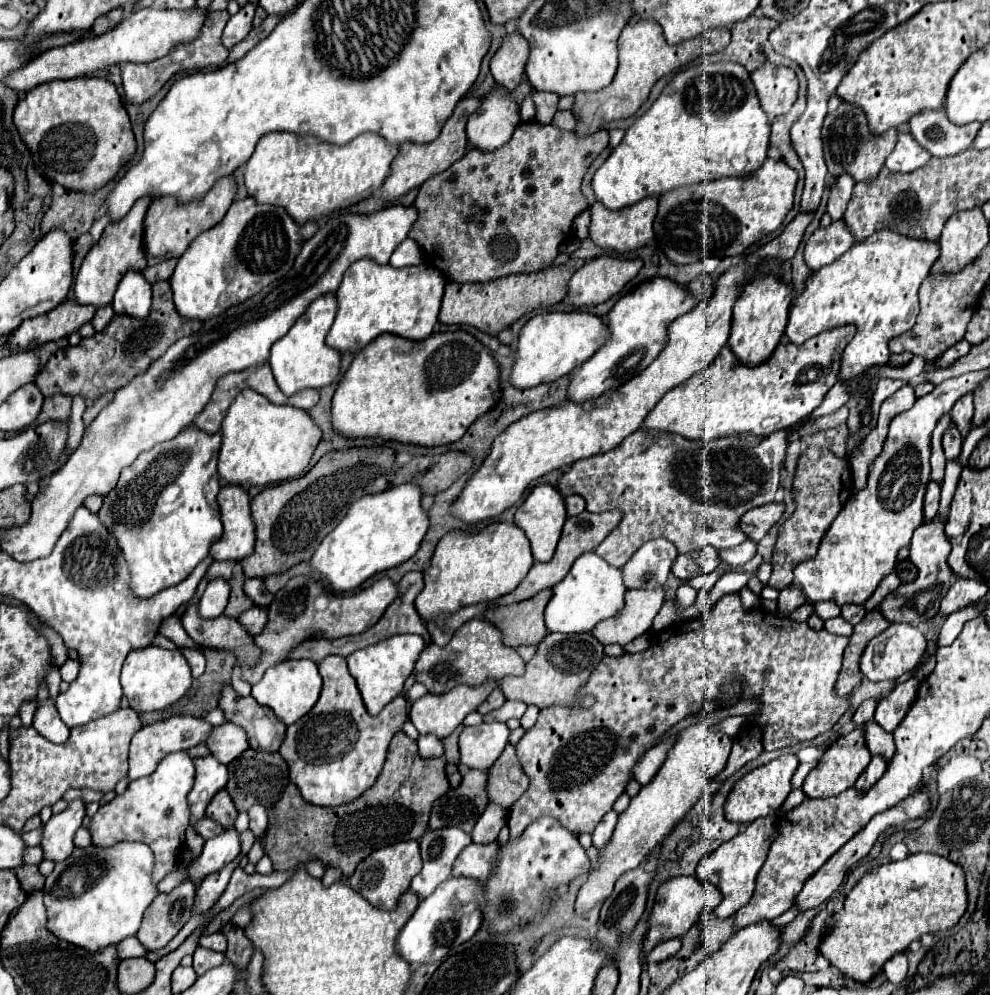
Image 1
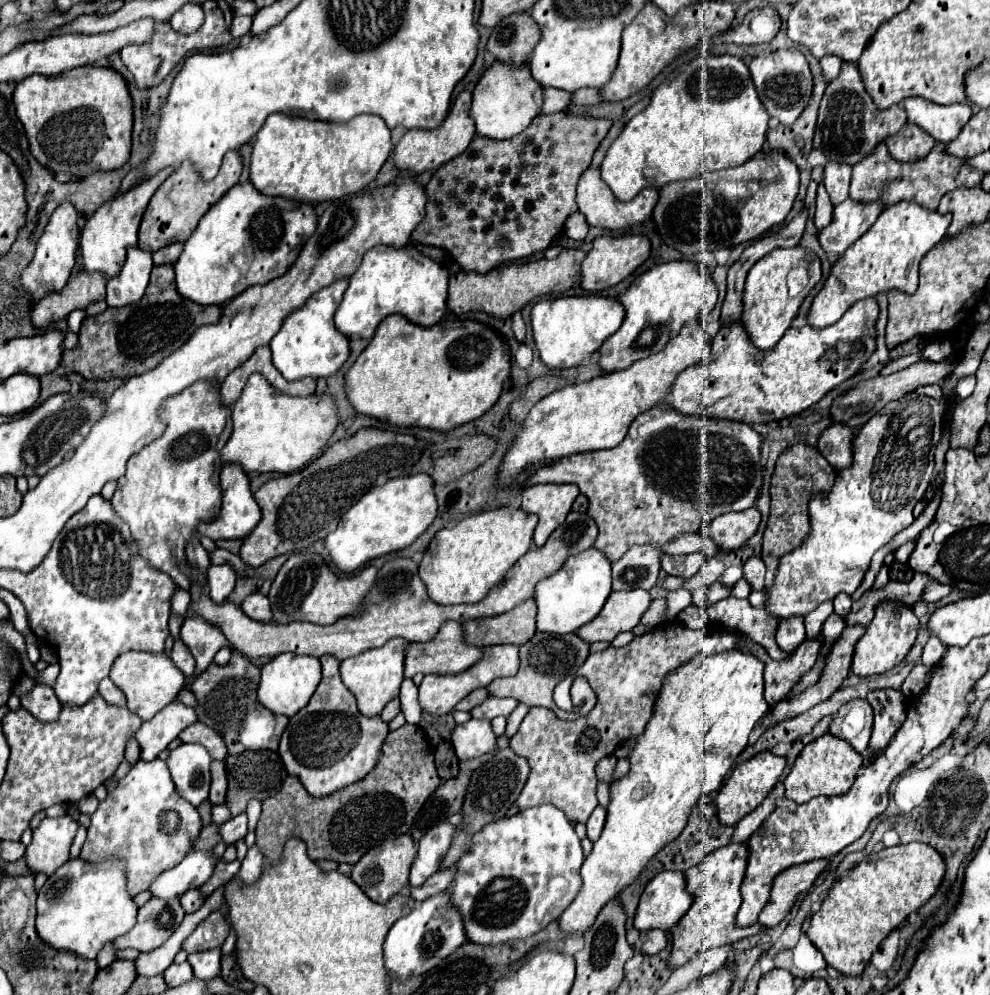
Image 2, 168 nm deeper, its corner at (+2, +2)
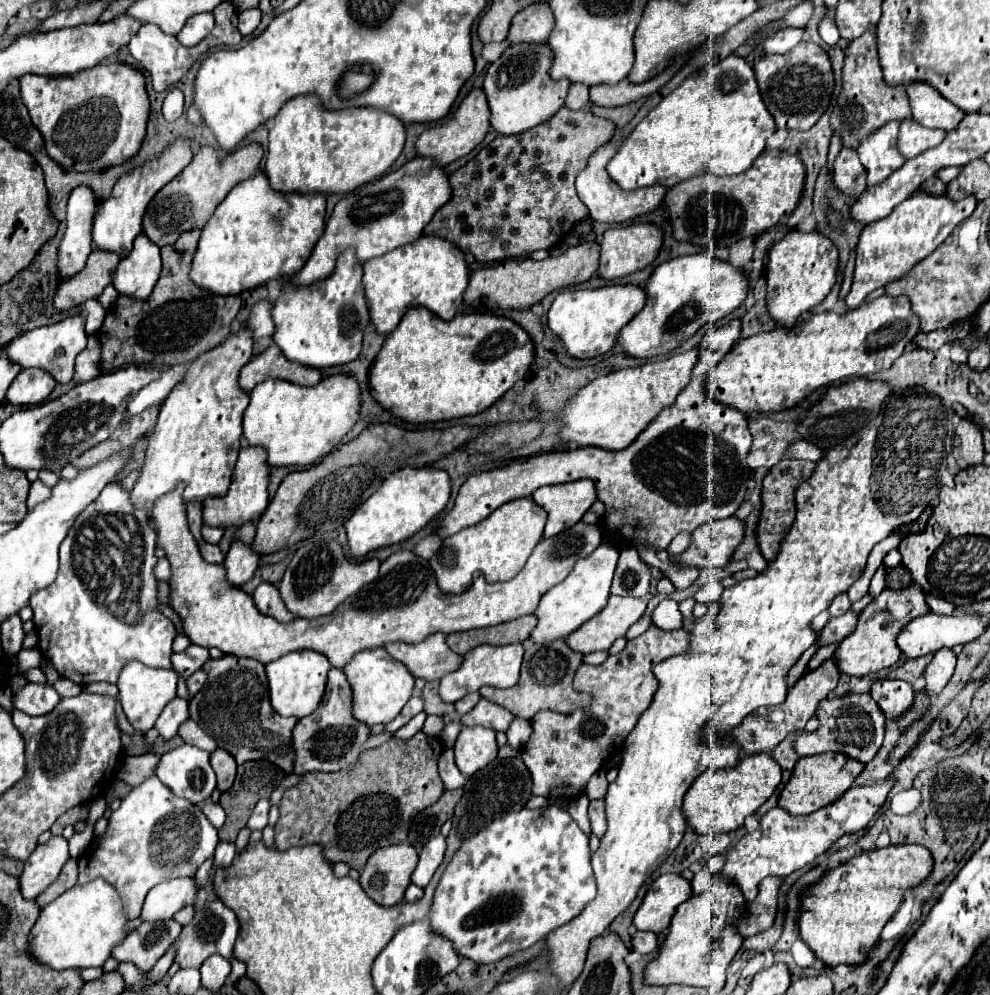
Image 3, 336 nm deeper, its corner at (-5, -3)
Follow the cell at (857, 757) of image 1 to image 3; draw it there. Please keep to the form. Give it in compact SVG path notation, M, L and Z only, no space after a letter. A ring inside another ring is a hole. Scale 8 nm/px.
M823 752L823 754L813 754L813 756L803 756L799 758L791 780L785 784L781 796L779 796L779 806L789 810L791 814L811 814L817 808L823 808L827 804L833 804L839 800L853 784L853 780L863 772L865 764L859 760L851 760L847 754L841 752Z

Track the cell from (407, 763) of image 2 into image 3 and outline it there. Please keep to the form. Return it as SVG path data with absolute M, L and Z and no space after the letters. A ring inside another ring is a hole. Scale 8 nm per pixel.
M417 732L409 740L393 738L379 748L367 750L359 764L351 772L333 772L333 774L305 774L301 780L283 792L279 802L279 820L275 824L275 848L287 850L291 846L307 846L319 844L323 846L323 856L327 862L345 862L351 868L361 870L367 858L385 846L405 842L409 834L411 820L425 810L427 806L435 804L443 794L443 782L437 772L437 760L443 746L437 738L429 738L423 732Z

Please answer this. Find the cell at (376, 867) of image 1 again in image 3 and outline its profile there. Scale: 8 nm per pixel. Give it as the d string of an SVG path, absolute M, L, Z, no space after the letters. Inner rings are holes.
M407 842L381 848L367 860L359 882L373 902L395 906L403 900L403 894L411 884L417 860L417 850Z

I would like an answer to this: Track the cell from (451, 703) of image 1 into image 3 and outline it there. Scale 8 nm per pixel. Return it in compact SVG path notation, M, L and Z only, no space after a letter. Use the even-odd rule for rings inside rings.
M483 644L483 646L475 648L473 652L465 654L465 660L463 660L459 670L455 670L455 672L447 674L445 678L441 678L439 696L441 696L443 702L453 704L453 702L461 700L467 694L477 692L485 684L495 684L499 688L511 688L519 680L521 660L523 660L523 646L521 644L509 644L509 646L489 646L489 644Z

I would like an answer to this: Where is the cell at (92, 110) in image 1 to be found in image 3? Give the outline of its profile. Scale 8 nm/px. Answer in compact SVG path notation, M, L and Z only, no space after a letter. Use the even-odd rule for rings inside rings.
M99 64L91 70L81 70L73 76L45 78L27 74L19 78L21 100L29 110L35 128L45 140L45 150L63 170L89 172L105 170L131 160L145 138L149 98L145 78L139 70L127 64ZM107 102L99 110L85 104Z

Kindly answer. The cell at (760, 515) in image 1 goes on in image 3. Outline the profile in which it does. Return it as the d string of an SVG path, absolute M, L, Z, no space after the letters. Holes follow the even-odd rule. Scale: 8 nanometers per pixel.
M741 518L715 520L699 526L693 532L691 546L673 560L697 568L725 566L733 558L733 552L743 542L743 538L745 522Z

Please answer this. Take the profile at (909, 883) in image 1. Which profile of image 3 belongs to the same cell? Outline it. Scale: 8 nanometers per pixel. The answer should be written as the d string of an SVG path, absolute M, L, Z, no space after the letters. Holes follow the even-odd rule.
M887 846L861 852L813 884L799 910L801 940L829 966L861 966L879 942L883 926L905 902L907 888L919 886L933 870L933 856L923 846Z

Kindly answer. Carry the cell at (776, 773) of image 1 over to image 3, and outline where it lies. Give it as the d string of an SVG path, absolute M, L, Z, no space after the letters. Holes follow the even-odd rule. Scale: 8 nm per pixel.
M771 754L743 756L733 770L703 772L685 794L685 818L699 834L725 834L743 826L743 820L757 812L757 808L775 792L781 782L781 766Z

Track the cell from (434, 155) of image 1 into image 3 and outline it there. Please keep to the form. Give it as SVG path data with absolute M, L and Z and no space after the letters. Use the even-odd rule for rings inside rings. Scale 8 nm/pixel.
M475 88L467 94L467 98L459 104L457 112L453 114L451 120L447 120L445 124L439 124L439 126L433 126L433 128L427 128L415 148L417 148L417 156L423 156L423 158L433 158L437 166L447 166L451 164L453 160L457 158L463 158L467 156L475 146L481 144L481 140L485 138L489 130L489 108L487 108L487 100L485 100L485 94L481 88Z

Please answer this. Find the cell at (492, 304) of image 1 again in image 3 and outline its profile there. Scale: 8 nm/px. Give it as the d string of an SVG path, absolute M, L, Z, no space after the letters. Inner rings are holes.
M581 242L579 246L569 248L561 256L549 256L545 260L531 260L531 258L515 258L505 260L493 268L475 270L469 276L469 286L465 290L463 300L477 308L501 308L501 310L527 310L533 304L541 302L553 290L561 290L573 284L587 282L599 264L599 244L597 242Z

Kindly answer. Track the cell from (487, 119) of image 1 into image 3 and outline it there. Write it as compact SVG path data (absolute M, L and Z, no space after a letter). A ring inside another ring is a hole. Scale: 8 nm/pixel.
M547 44L509 46L503 56L487 68L483 90L491 110L491 126L501 136L513 136L531 130L547 122L563 106L569 84L567 80L551 80L547 76L547 68L551 68L551 50Z

